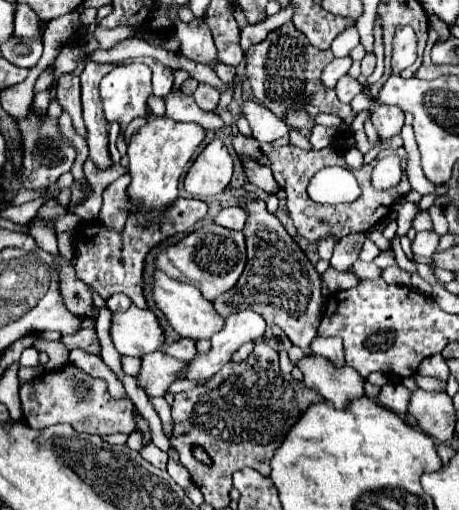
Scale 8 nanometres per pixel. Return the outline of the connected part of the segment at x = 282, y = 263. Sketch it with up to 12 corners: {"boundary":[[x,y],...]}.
{"boundary":[[240,198],[248,262],[216,298],[312,354],[322,278],[258,198]]}

